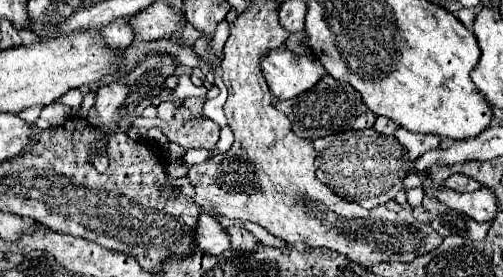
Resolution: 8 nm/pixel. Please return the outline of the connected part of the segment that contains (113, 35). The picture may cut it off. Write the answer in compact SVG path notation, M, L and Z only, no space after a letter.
M132 16L118 18L100 30L110 46L114 46L118 50L126 50L134 42L134 32L130 28L130 20L132 20Z

